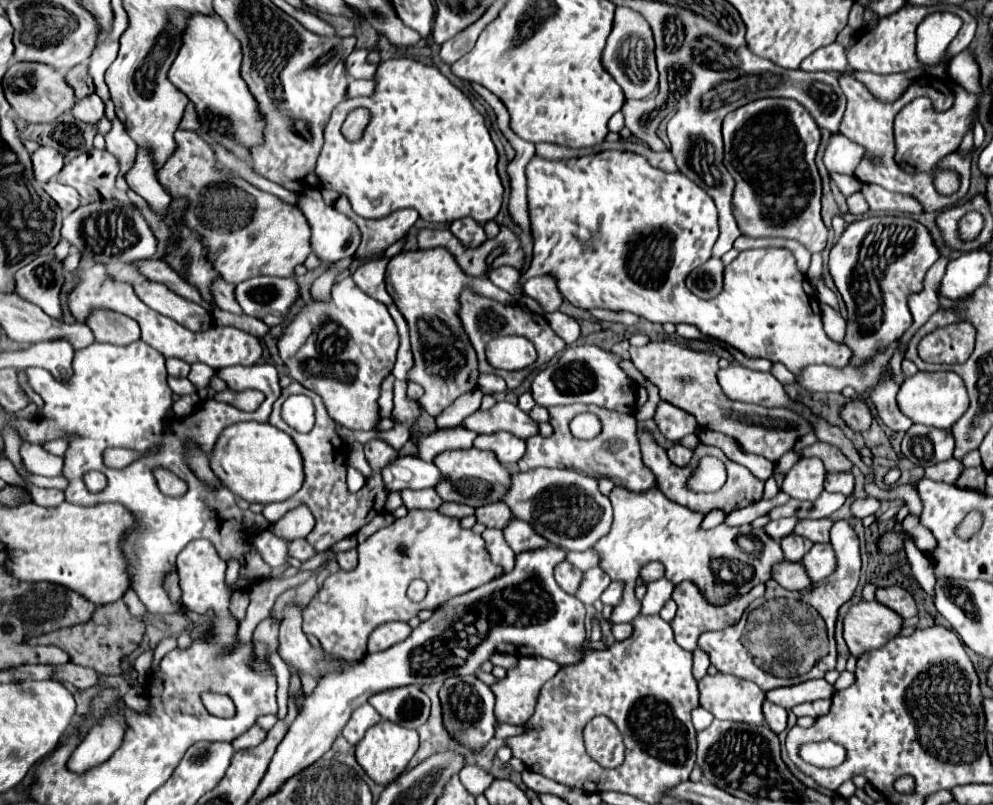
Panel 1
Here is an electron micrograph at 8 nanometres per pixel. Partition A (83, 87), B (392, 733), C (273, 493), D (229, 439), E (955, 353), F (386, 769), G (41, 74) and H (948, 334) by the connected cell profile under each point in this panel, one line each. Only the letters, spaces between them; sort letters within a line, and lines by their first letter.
A
B F
C D
E H
G

